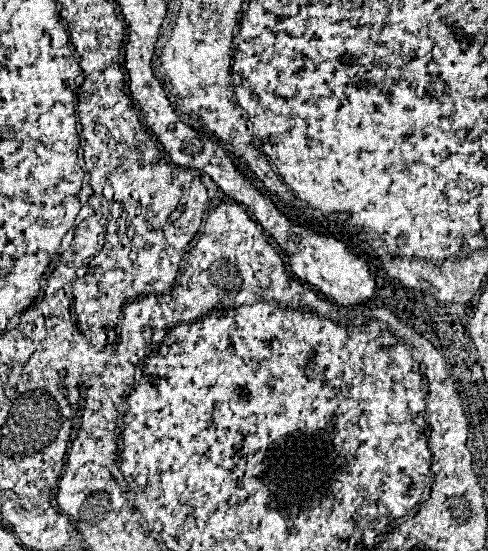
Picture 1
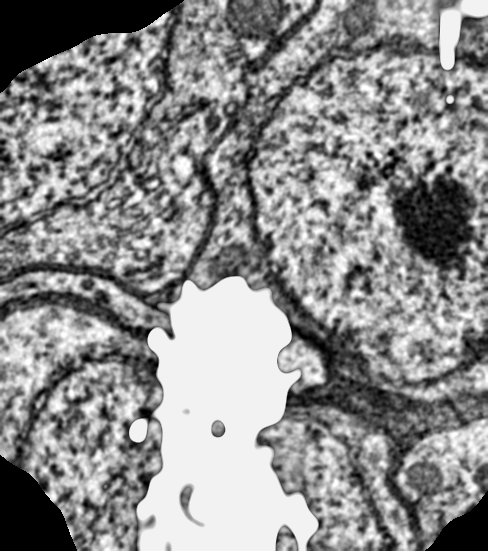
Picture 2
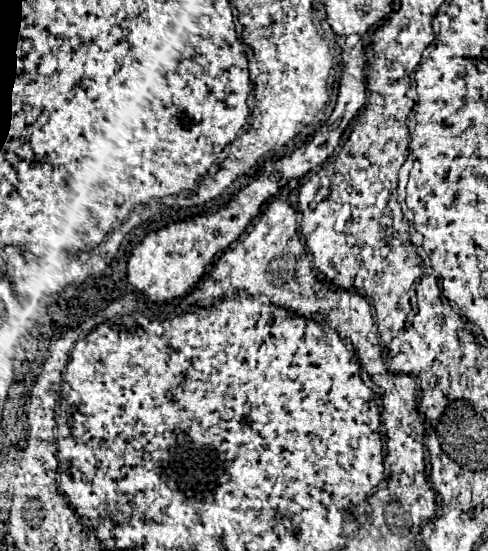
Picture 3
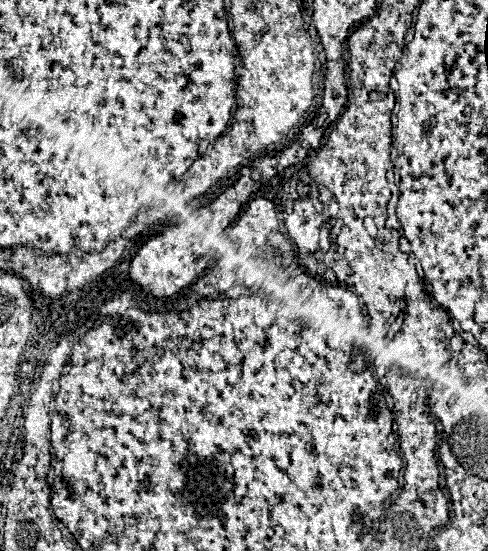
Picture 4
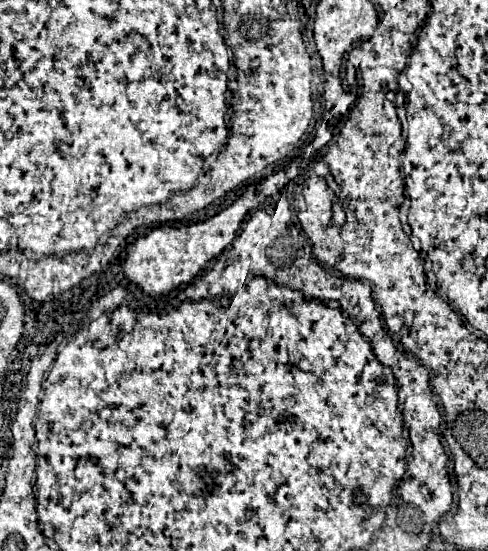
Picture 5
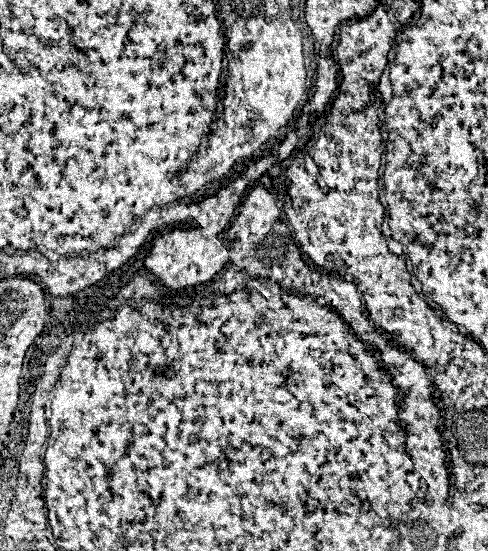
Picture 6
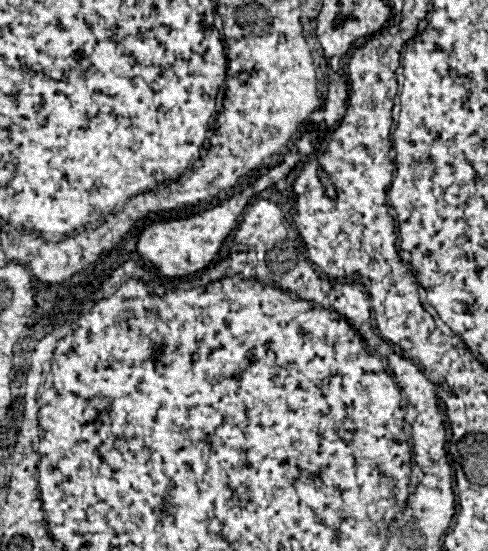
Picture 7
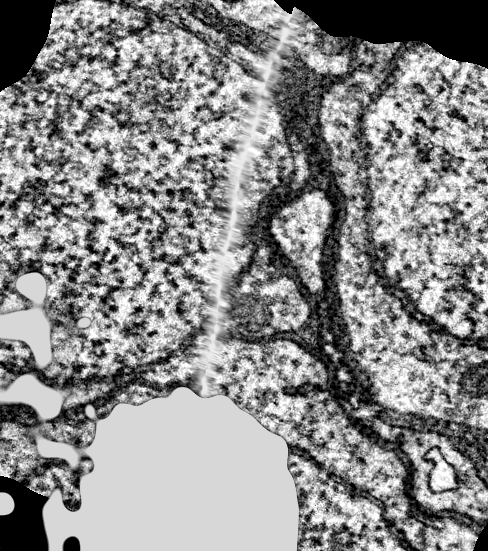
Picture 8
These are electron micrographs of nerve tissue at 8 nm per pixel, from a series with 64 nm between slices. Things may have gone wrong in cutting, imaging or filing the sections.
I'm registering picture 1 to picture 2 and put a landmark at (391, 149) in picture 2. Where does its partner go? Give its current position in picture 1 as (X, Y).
(221, 469)

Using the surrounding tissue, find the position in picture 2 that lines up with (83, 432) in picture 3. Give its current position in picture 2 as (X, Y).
(482, 331)

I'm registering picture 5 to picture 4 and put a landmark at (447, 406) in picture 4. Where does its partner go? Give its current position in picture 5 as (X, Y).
(446, 391)

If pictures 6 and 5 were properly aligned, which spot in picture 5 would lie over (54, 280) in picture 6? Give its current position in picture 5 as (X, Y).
(34, 280)

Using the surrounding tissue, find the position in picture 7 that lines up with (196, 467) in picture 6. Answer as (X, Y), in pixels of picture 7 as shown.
(187, 452)

